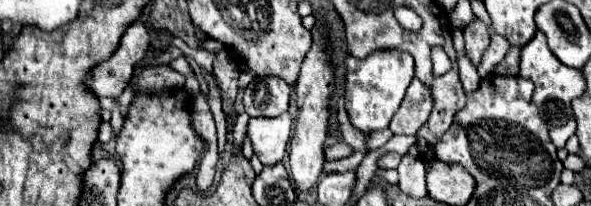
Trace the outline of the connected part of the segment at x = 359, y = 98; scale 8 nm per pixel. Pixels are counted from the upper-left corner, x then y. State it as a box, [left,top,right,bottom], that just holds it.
[345,50,414,134]

